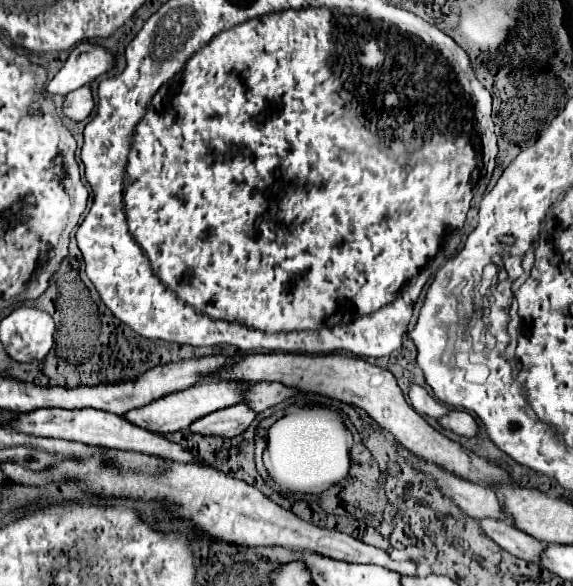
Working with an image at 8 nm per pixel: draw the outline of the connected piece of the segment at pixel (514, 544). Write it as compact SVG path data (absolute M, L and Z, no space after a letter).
M478 519L482 531L494 541L498 543L502 549L506 549L508 553L526 559L526 561L534 561L534 553L538 553L538 549L542 547L540 541L536 541L534 537L522 533L520 529L500 521L500 519Z

